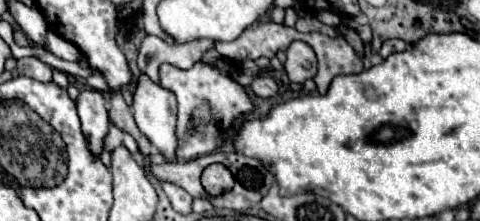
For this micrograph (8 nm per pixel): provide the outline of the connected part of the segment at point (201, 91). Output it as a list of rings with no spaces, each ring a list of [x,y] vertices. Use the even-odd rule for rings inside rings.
[[[197,62],[189,70],[179,70],[171,64],[161,64],[159,76],[161,86],[173,92],[177,98],[177,136],[181,136],[177,138],[179,160],[193,160],[197,156],[209,154],[209,150],[213,150],[213,144],[209,146],[209,142],[225,142],[225,138],[221,138],[223,126],[225,130],[229,130],[229,126],[233,126],[233,122],[241,118],[241,114],[247,114],[253,108],[247,92],[233,80],[233,76],[225,76],[217,68],[207,66],[203,62]]]

